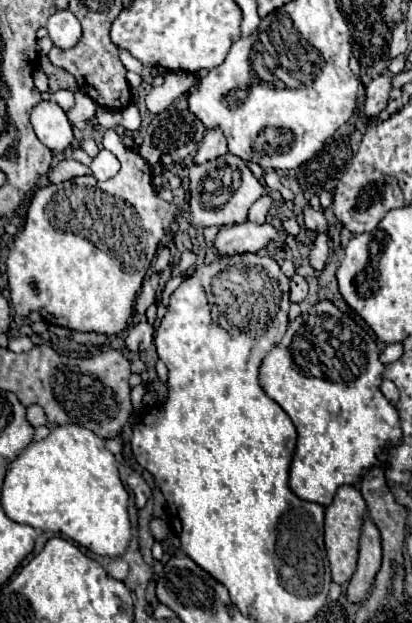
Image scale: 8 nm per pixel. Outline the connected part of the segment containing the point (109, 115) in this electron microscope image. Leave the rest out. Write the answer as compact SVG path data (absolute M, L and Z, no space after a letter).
M97 108L97 124L103 128L117 128L121 120L121 112L119 110L111 110L111 108Z

